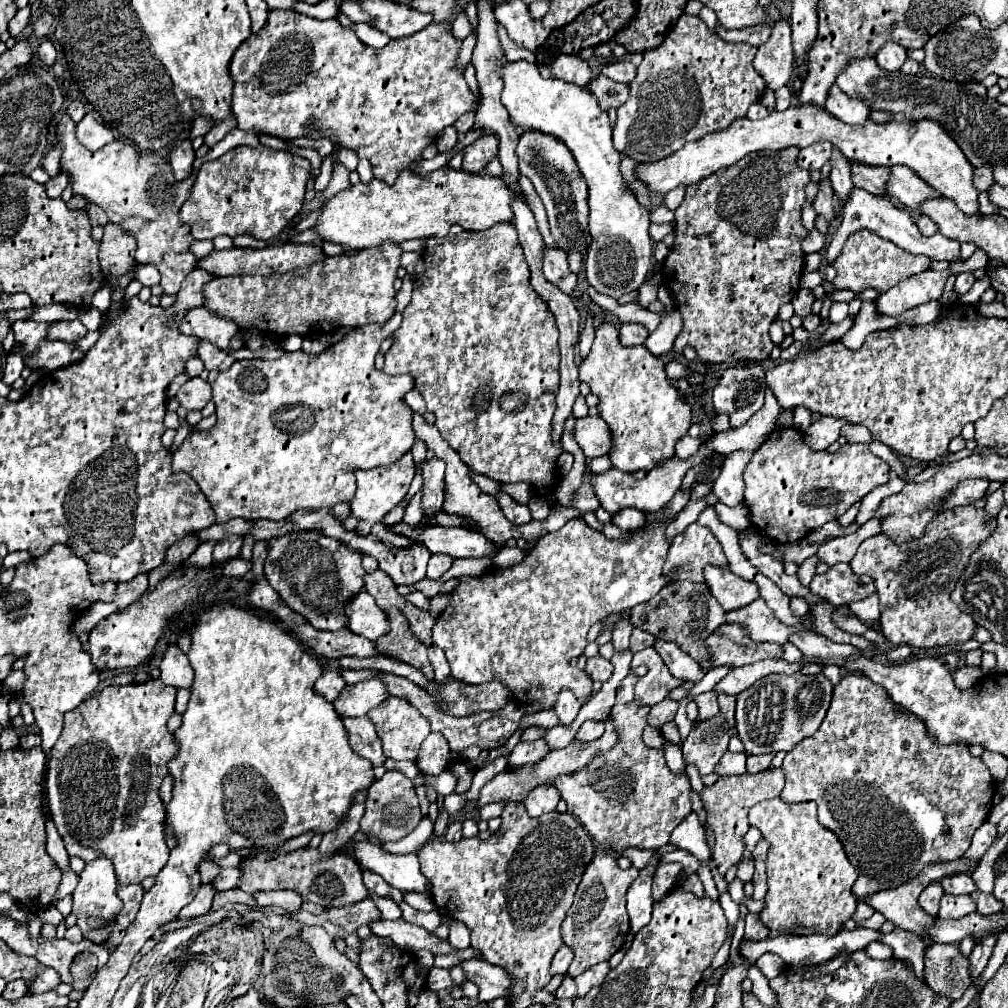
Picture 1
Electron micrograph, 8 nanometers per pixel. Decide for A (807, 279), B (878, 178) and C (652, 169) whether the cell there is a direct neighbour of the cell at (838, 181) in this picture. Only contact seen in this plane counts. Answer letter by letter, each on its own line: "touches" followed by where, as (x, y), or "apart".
A: apart
B: touches (851, 175)
C: touches (841, 153)

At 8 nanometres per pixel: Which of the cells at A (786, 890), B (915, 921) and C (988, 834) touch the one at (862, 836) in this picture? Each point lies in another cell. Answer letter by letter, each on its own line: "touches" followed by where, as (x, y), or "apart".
A: touches (834, 835)
B: touches (913, 877)
C: touches (972, 838)

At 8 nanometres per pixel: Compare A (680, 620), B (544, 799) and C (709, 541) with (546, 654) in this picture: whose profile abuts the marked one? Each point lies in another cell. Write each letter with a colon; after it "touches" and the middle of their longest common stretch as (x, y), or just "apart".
A: touches (650, 598)
B: apart
C: touches (664, 563)

